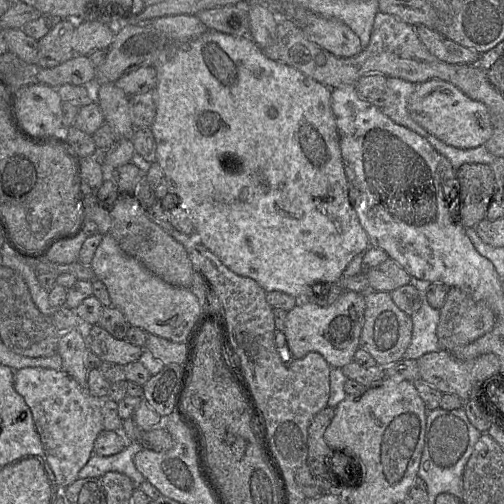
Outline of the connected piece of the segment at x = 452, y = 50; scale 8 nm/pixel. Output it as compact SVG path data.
M413 26L422 44L440 61L454 65L478 64L481 54L475 50L463 47L426 26Z

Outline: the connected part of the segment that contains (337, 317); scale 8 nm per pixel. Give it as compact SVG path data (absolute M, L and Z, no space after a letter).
M343 291L334 303L326 307L300 300L293 309L288 311L283 331L292 358L301 359L309 352L317 352L331 368L342 368L353 361L354 354L359 348L364 323L364 294Z

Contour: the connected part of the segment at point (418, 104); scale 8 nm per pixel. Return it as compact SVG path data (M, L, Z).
M430 79L416 85L408 102L410 117L427 132L449 146L471 149L483 146L492 135L492 123L487 107L472 100L453 84Z

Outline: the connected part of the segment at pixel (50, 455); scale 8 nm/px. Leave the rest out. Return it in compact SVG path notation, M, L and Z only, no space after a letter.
M25 367L14 371L14 387L29 407L45 449L47 462L61 490L78 479L78 472L93 453L94 442L103 429L102 402L83 389L67 372L51 368Z

